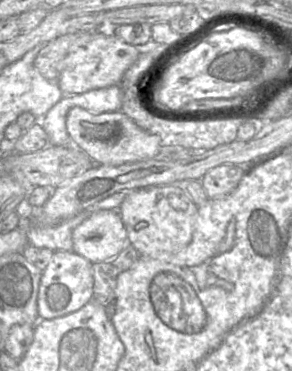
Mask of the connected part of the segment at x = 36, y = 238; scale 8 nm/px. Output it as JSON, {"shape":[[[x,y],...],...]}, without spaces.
{"shape":[[[84,210],[54,226],[32,225],[28,230],[28,245],[38,249],[47,248],[56,251],[73,251],[72,232],[86,218],[92,210]]]}

